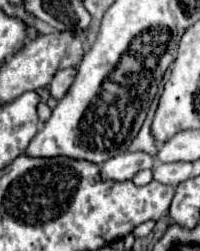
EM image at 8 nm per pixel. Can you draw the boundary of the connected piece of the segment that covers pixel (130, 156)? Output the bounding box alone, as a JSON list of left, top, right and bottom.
[102,151,154,181]

